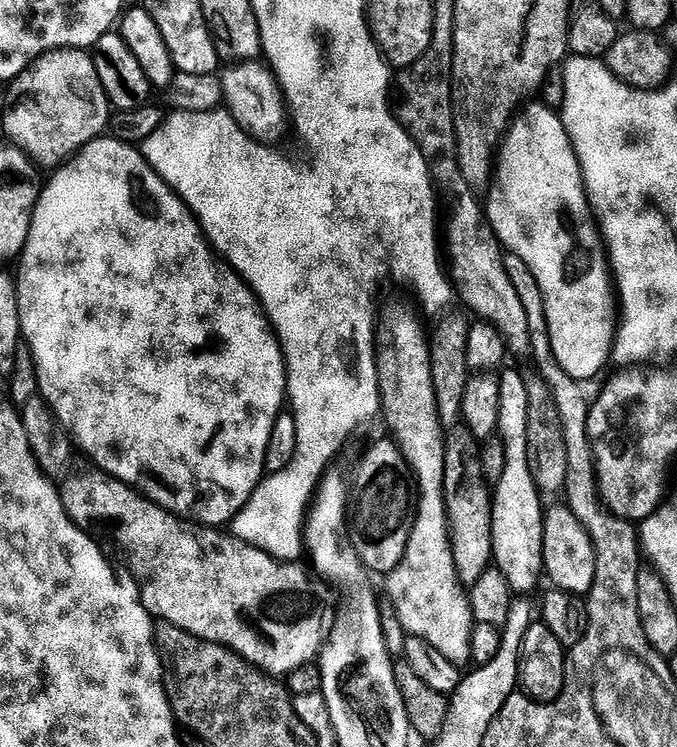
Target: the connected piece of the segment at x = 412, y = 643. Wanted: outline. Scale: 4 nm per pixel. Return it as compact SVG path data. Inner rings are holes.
M528 604L513 605L513 611L510 618L507 620L501 631L501 646L498 650L497 658L488 666L483 667L483 670L476 670L474 674L460 679L457 665L450 663L446 659L442 659L427 643L416 637L407 637L404 644L403 657L411 664L414 673L420 677L420 680L426 682L430 688L443 694L455 691L459 684L464 689L464 692L472 692L466 698L472 700L480 700L476 702L472 708L476 708L478 712L486 712L484 716L491 716L494 720L500 715L500 710L505 702L515 695L519 687L520 679L520 662L524 648L524 642L532 625L531 616L534 616L534 608ZM484 700L484 702L482 702Z

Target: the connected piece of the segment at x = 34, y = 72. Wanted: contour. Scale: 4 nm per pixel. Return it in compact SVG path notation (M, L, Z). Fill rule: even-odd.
M62 48L57 52L50 52L45 56L39 57L39 59L33 64L36 65L34 65L32 70L30 69L27 73L28 81L26 84L29 86L30 91L27 92L26 98L22 98L21 102L14 107L11 107L9 111L6 112L8 114L4 118L4 132L14 143L17 144L18 147L25 148L25 150L28 151L38 163L59 166L71 160L72 157L75 156L81 148L86 147L91 140L99 140L105 135L105 133L107 133L104 131L108 128L108 112L110 113L109 100L103 90L102 80L98 76L98 70L95 68L93 57L89 55L87 51L78 48Z

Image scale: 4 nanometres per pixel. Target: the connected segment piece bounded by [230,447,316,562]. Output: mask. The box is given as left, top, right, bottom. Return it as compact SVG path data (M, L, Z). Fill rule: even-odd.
M304 448L297 450L296 457L285 465L284 470L274 476L269 475L260 482L250 502L230 525L231 535L235 538L285 562L297 561L301 552L304 552L304 529L308 512L306 504L310 492L313 493L316 488L308 476L300 476L300 472L296 472L296 468L304 468L310 459L309 449Z

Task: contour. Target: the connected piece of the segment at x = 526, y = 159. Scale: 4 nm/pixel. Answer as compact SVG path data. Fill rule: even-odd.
M528 102L523 105L519 109L518 115L513 119L512 123L508 125L508 131L503 140L500 141L500 147L498 149L498 159L494 164L494 175L492 177L492 182L490 185L490 191L487 193L488 196L488 204L486 200L486 215L488 218L489 224L491 224L492 229L496 232L496 235L500 238L500 243L504 245L505 249L508 252L514 252L518 254L520 258L524 262L526 262L526 266L530 266L530 270L534 270L534 278L538 278L538 290L542 290L542 298L544 299L544 305L546 306L546 322L548 323L548 333L550 334L550 346L554 350L554 358L558 358L558 366L562 366L562 370L566 370L566 374L570 374L570 378L574 378L575 380L581 382L589 382L588 380L592 380L596 375L599 374L600 371L603 370L604 367L608 368L610 361L614 355L614 345L616 342L616 330L618 327L618 300L614 295L614 277L610 271L610 265L608 263L608 257L606 255L606 249L604 246L603 239L600 235L600 229L598 227L597 221L594 219L594 213L588 203L588 193L584 190L584 176L580 173L580 160L576 157L576 149L572 147L572 140L568 136L568 130L564 126L564 122L559 111L556 112L552 108L547 108L544 104L532 104L536 102Z

